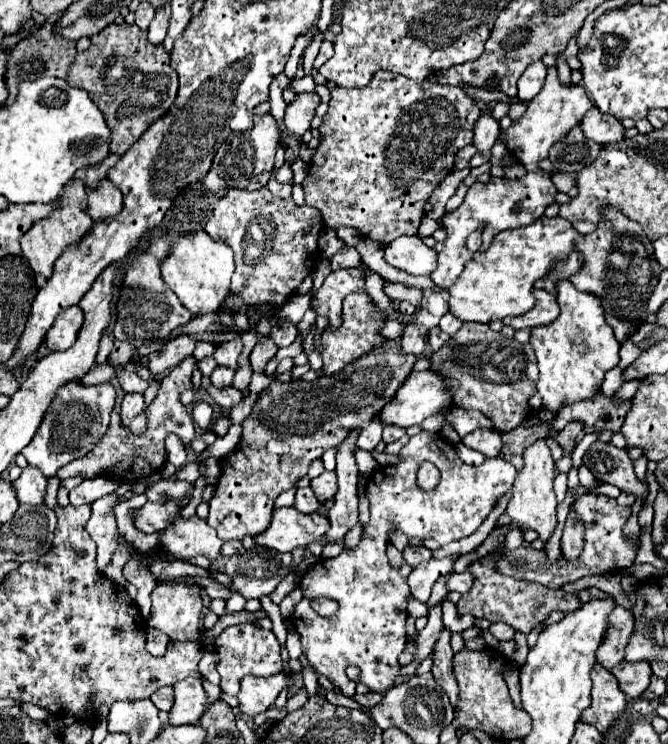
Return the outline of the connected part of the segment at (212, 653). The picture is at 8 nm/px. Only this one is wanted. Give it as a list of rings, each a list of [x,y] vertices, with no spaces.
[[[207,649],[198,664],[199,671],[203,678],[207,679],[214,685],[219,685],[220,675],[217,673],[216,665],[219,656],[214,649]]]

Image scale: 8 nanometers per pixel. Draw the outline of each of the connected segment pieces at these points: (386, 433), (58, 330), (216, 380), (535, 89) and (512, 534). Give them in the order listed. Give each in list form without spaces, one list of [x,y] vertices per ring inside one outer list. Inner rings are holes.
[[[385,425],[383,427],[383,443],[387,443],[387,445],[401,439],[403,435],[405,435],[405,429],[401,429],[401,427],[395,427],[395,425]]]
[[[77,305],[61,311],[55,323],[51,325],[49,333],[45,335],[43,341],[45,347],[51,351],[67,351],[75,343],[81,325],[83,325],[83,311]]]
[[[217,365],[215,371],[211,373],[211,383],[213,383],[215,387],[229,387],[231,381],[233,381],[233,375],[235,375],[233,369],[225,369],[225,367]]]
[[[535,61],[533,65],[529,65],[529,69],[525,69],[525,73],[517,81],[517,89],[519,89],[517,97],[525,103],[531,101],[543,87],[545,75],[547,75],[547,67],[541,61]]]
[[[514,528],[509,530],[506,539],[505,539],[505,547],[507,549],[517,549],[522,545],[524,541],[524,537],[522,532],[518,528]]]

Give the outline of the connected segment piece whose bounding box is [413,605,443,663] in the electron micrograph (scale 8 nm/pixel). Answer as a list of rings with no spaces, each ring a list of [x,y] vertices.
[[[435,605],[431,611],[429,611],[429,623],[423,631],[419,631],[417,635],[417,641],[415,641],[415,657],[413,661],[415,663],[421,663],[423,659],[427,659],[433,651],[433,645],[437,641],[437,637],[441,635],[441,629],[443,629],[443,621],[441,621],[441,605]]]

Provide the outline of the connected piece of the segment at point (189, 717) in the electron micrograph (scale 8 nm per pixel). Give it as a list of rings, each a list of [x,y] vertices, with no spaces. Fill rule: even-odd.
[[[187,677],[173,685],[175,703],[169,711],[171,725],[185,725],[185,723],[199,723],[205,711],[205,691],[201,679]]]

